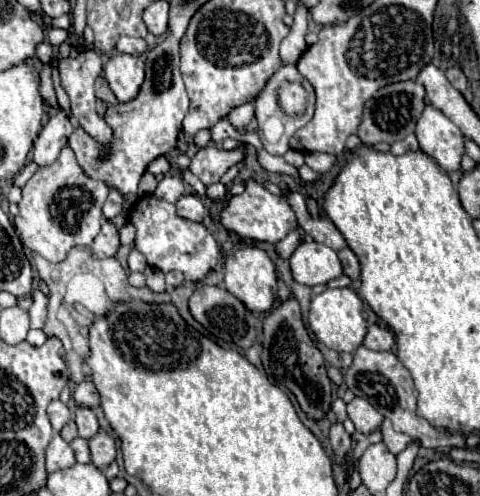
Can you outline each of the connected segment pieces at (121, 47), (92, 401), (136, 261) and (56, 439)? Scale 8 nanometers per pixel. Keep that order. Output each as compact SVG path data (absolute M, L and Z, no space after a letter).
M120 37L116 43L118 53L128 53L128 55L142 55L148 49L144 39L138 37Z
M90 379L76 385L72 399L74 399L76 405L88 407L88 409L96 409L98 403L100 403L100 395L98 395L98 391L96 391L96 387L94 387L94 383Z
M132 251L130 257L128 257L128 265L130 265L130 271L144 271L146 267L146 257L140 253L140 251Z
M54 433L50 445L46 447L46 471L48 473L54 473L54 471L60 471L60 469L68 469L74 463L76 463L74 451L60 437L60 433Z

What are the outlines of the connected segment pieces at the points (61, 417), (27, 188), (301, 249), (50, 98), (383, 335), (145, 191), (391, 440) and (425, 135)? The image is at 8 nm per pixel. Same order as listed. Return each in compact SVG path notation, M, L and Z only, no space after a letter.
M52 401L48 407L48 417L50 417L52 429L60 431L72 419L72 413L70 413L70 407L64 405L62 401Z
M64 147L56 163L38 169L22 187L22 201L18 203L20 213L14 219L16 233L30 251L58 263L74 245L92 245L102 227L102 205L106 197L106 183L90 179L76 163L72 149Z
M304 241L296 247L290 257L290 269L292 277L302 285L320 285L342 275L336 251L316 241Z
M54 61L50 63L44 63L42 69L40 69L40 97L42 101L48 105L48 107L56 107L56 95L54 95L54 87L52 87L52 81L50 81L50 71L54 67Z
M370 325L362 345L366 349L372 349L372 351L390 351L392 345L394 345L394 337L388 329L378 327L378 325Z
M144 173L142 175L142 179L140 179L140 185L138 185L138 197L144 197L144 195L152 195L154 193L154 189L156 189L156 185L158 185L158 181L156 181L156 177L152 175L152 173Z
M384 419L384 423L382 423L382 435L384 435L384 443L386 443L388 451L394 453L394 455L402 453L413 441L420 445L419 440L410 438L408 435L404 435L404 433L394 431L392 423L388 419Z
M428 105L416 125L416 137L420 149L432 155L444 171L460 171L464 135L444 113Z

